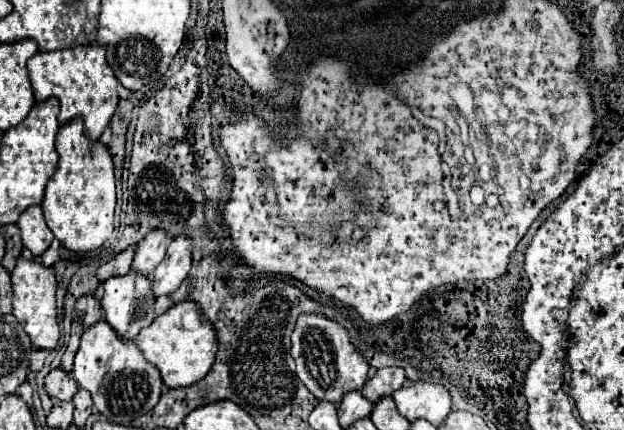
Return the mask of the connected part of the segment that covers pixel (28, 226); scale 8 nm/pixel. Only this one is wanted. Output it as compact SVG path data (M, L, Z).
M31 206L29 210L25 210L25 214L21 214L19 222L17 222L19 230L21 230L21 240L23 246L37 258L41 256L53 242L53 234L49 234L43 214L41 214L41 206Z

